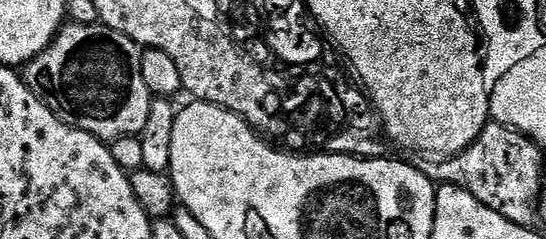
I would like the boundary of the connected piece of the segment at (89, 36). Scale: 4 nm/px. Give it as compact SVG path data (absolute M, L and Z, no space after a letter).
M66 23L57 32L57 37L35 59L23 66L23 76L27 87L63 123L79 131L87 131L112 143L116 137L136 137L147 127L147 115L151 111L154 98L151 96L141 70L142 48L127 35L109 29L100 23L96 25L75 25Z

